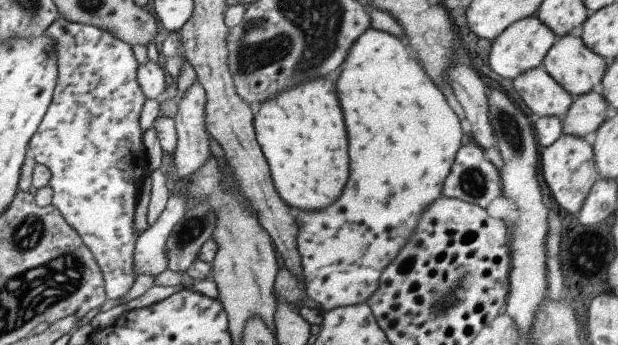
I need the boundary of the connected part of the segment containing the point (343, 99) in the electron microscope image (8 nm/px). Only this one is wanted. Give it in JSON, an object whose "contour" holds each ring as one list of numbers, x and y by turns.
{"contour":[[365,29,354,41,347,56,341,64,341,72,335,80,335,94,343,112,345,120,345,132,347,132,347,152,349,152,349,180,345,184,342,193,335,199,335,202,326,206,323,210,292,210,294,212,294,221,298,226,298,235,296,236,296,249,299,253,302,266,302,278,304,291,306,295,315,300,321,307,321,310,328,311,338,306,349,306,355,303,363,303,368,296,375,290,379,275,382,270,390,264,391,259,399,252,404,242,411,236,418,223,420,212,424,206,433,202,441,196,441,187,446,174,453,164,454,156,461,146,461,128,459,127,459,118,455,112,447,105,445,97,437,87,431,84,431,78,427,78,426,72,417,61,417,58,409,50,408,45,404,44,398,37,389,33]]}

